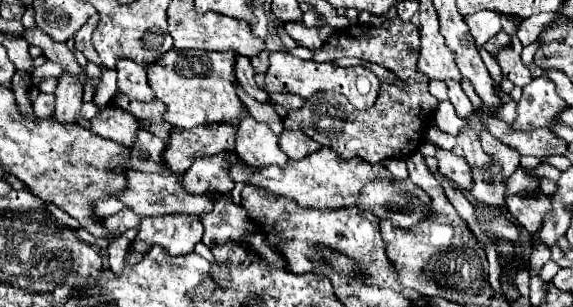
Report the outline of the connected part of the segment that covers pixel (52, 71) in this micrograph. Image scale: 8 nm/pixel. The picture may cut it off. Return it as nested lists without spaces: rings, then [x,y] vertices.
[[[48,60],[45,64],[39,67],[35,72],[34,76],[38,77],[59,77],[62,73],[62,66]]]

